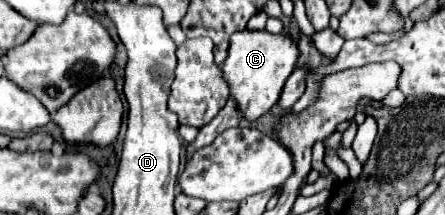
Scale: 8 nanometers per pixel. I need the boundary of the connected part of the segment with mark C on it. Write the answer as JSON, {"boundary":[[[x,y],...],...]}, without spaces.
{"boundary":[[[235,32],[231,36],[229,56],[223,62],[223,80],[229,84],[231,98],[237,110],[247,122],[259,120],[267,114],[279,100],[285,80],[291,76],[299,58],[299,48],[291,42],[289,34],[269,34],[269,32]]]}

